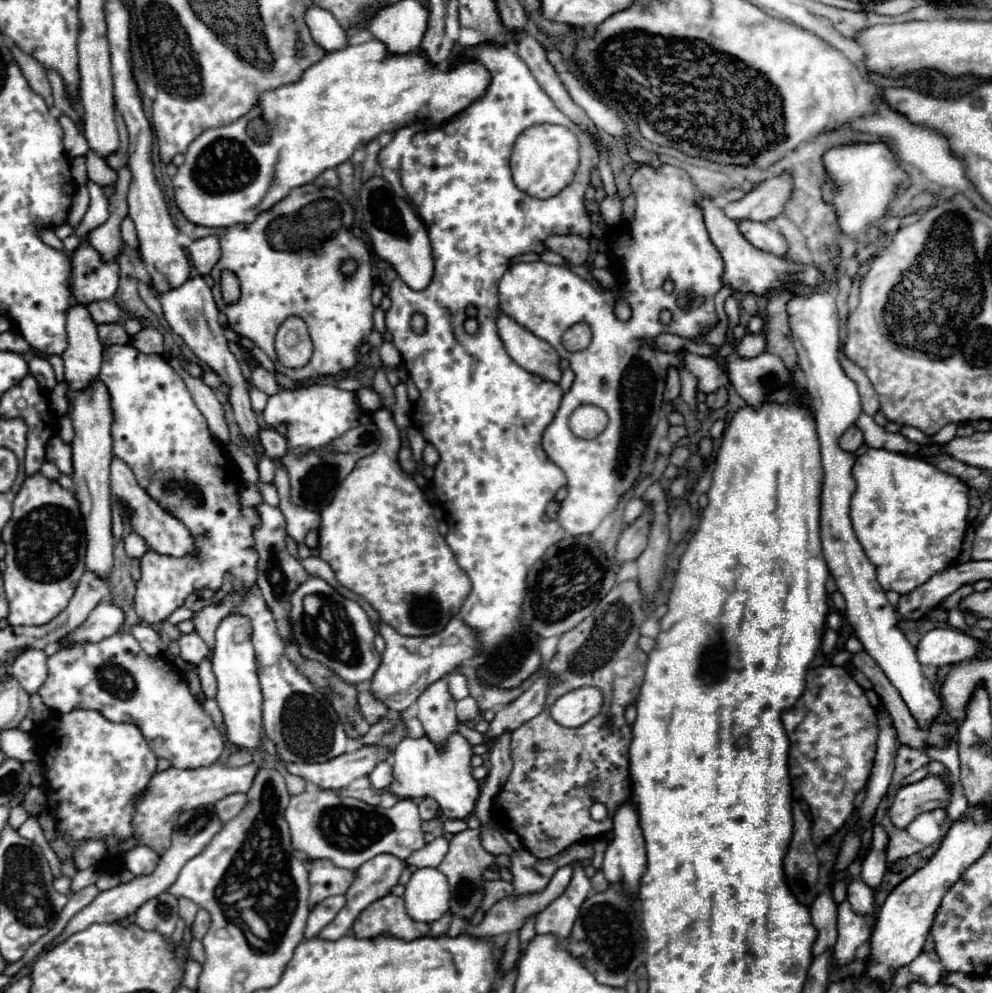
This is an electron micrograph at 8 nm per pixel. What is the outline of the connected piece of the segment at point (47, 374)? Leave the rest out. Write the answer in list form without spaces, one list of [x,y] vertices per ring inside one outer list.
[[[30,357],[28,367],[30,367],[30,373],[38,379],[40,387],[44,387],[44,389],[54,389],[56,377],[54,377],[54,369],[52,369],[52,365],[48,363],[48,359],[44,359],[44,357]]]

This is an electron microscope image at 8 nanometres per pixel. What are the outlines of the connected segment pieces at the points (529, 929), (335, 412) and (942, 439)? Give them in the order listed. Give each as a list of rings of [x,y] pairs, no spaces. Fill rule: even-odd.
[[[530,915],[530,919],[524,923],[524,927],[520,929],[520,947],[524,949],[528,945],[528,941],[536,935],[534,931],[534,921],[536,921],[536,915]]]
[[[312,385],[296,391],[280,391],[268,397],[268,405],[264,409],[264,421],[270,427],[276,427],[280,423],[288,425],[288,449],[298,455],[306,455],[308,451],[322,447],[332,439],[340,437],[342,433],[346,433],[348,429],[356,427],[358,417],[362,417],[362,423],[370,421],[370,415],[360,411],[354,393],[342,391],[332,385]]]
[[[946,425],[946,427],[942,427],[932,439],[928,439],[928,441],[932,441],[932,443],[948,443],[950,439],[954,439],[956,437],[956,427],[958,425]]]

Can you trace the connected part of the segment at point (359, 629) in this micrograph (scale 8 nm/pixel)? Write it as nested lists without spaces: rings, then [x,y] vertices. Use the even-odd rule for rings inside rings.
[[[310,575],[304,583],[300,583],[300,585],[292,591],[290,603],[292,603],[292,609],[290,609],[290,615],[288,615],[290,627],[292,627],[292,641],[290,641],[290,643],[294,643],[294,645],[302,651],[302,657],[304,657],[304,659],[314,659],[314,661],[318,661],[318,663],[330,667],[334,673],[338,673],[338,675],[340,675],[344,681],[348,681],[348,683],[362,683],[362,681],[368,681],[368,679],[374,677],[374,671],[376,671],[378,665],[380,665],[380,653],[374,649],[374,635],[376,635],[376,631],[372,629],[366,611],[364,611],[356,601],[338,595],[338,591],[336,591],[332,585],[328,585],[324,579]],[[308,593],[330,597],[332,601],[338,601],[338,603],[344,607],[346,617],[348,617],[348,621],[350,621],[350,633],[348,633],[348,637],[344,635],[342,641],[330,641],[330,639],[320,637],[318,627],[314,627],[314,619],[308,617],[308,615],[304,613],[304,609],[302,609],[302,599],[304,599],[304,595],[308,595]]]

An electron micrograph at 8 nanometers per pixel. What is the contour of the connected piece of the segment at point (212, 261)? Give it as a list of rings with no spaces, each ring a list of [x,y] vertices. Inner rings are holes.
[[[204,237],[204,239],[196,239],[190,247],[188,247],[190,259],[194,263],[194,267],[198,269],[198,273],[210,275],[212,267],[218,263],[220,259],[220,243],[218,237]]]

